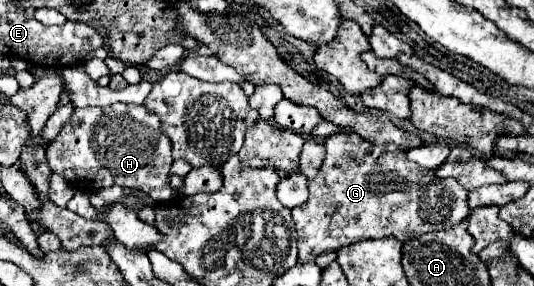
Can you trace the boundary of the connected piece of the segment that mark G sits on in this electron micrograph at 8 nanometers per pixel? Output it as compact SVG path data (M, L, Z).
M347 130L325 138L325 150L323 166L309 182L309 200L291 210L299 234L299 264L367 238L393 236L407 242L425 232L447 230L469 216L467 192L453 178L437 178L409 162L401 146L377 146Z

